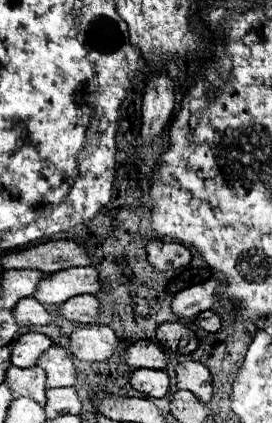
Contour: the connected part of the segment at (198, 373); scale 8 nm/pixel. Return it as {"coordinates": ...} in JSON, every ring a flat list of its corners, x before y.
{"coordinates":[[184,360,176,366,176,380,180,390,190,390,204,404,212,400,212,374,202,362]]}

